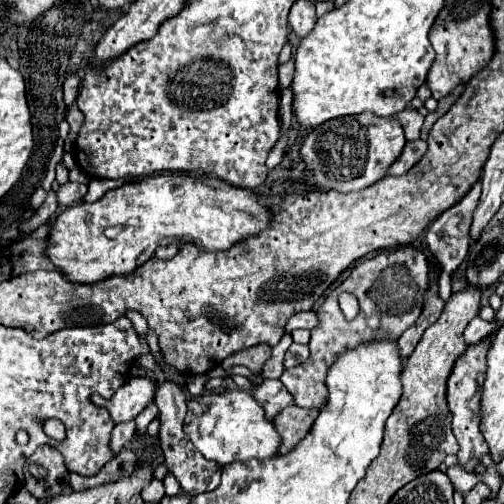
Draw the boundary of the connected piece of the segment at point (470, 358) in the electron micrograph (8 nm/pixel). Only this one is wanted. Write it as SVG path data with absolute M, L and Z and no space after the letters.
M494 335L482 339L476 345L468 345L466 351L456 359L452 373L448 377L446 399L452 413L452 431L460 445L456 457L458 457L458 465L468 473L476 473L476 467L480 465L482 457L490 455L488 443L480 431L480 401L482 401L482 389L484 389L484 379L486 379L486 355L488 355L492 339Z

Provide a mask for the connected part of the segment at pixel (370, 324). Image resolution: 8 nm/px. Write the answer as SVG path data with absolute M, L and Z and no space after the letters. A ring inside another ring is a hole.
M400 247L400 249L386 249L386 251L380 251L378 255L374 255L372 259L364 259L364 261L360 261L360 263L356 263L356 265L352 267L352 271L350 271L350 275L348 275L348 279L344 279L344 281L342 281L342 283L340 283L340 285L338 285L338 287L336 287L336 289L334 289L334 291L332 291L332 293L330 293L330 295L328 295L328 297L324 299L324 303L322 303L322 305L318 307L318 311L316 311L316 313L318 313L318 325L316 325L316 327L312 329L312 339L310 339L310 357L308 357L308 361L304 361L304 363L302 363L302 365L298 365L298 367L290 367L290 369L286 369L286 371L282 373L282 377L280 377L280 381L282 381L284 385L286 385L286 389L288 389L288 391L290 391L292 395L294 395L294 405L298 405L298 407L310 407L310 409L312 409L312 407L316 407L316 409L322 409L322 407L326 407L326 375L328 375L328 371L330 371L330 367L334 365L334 361L338 359L338 355L342 355L342 353L346 353L346 351L350 351L350 349L354 349L354 347L358 347L358 343L370 343L370 339L372 339L372 341L384 341L384 339L390 339L390 341L396 341L396 339L398 339L398 337L400 337L400 335L402 335L402 333L404 333L404 331L408 329L408 327L412 327L412 325L416 323L416 319L420 317L420 313L422 313L422 309L424 309L424 295L426 295L426 291L428 291L428 273L430 273L430 265L428 265L428 259L426 259L426 255L424 255L422 251L418 251L418 249L414 249L414 247ZM380 289L384 289L384 291L388 291L388 295L390 295L390 299L388 299L388 297L380 297L380 293L382 293ZM342 291L350 291L350 293L354 293L354 295L358 297L358 301L360 301L360 313L358 313L358 317L356 317L356 319L352 319L352 321L348 321L348 319L346 319L346 317L342 315L342 311L340 311L340 307L338 307L338 295L340 295Z

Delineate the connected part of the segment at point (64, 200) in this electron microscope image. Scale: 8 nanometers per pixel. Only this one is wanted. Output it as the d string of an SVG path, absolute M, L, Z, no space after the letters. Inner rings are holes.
M68 181L68 183L60 185L60 189L58 189L58 193L56 193L56 195L58 195L58 203L64 205L64 207L70 207L70 205L74 205L74 203L82 203L86 191L88 191L88 185Z

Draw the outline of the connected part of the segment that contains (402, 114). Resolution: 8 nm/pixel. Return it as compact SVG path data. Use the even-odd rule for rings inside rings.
M406 107L406 111L398 111L398 115L394 115L394 117L402 123L404 135L406 135L408 141L414 141L414 139L420 137L420 129L422 129L424 117L422 117L418 111Z

